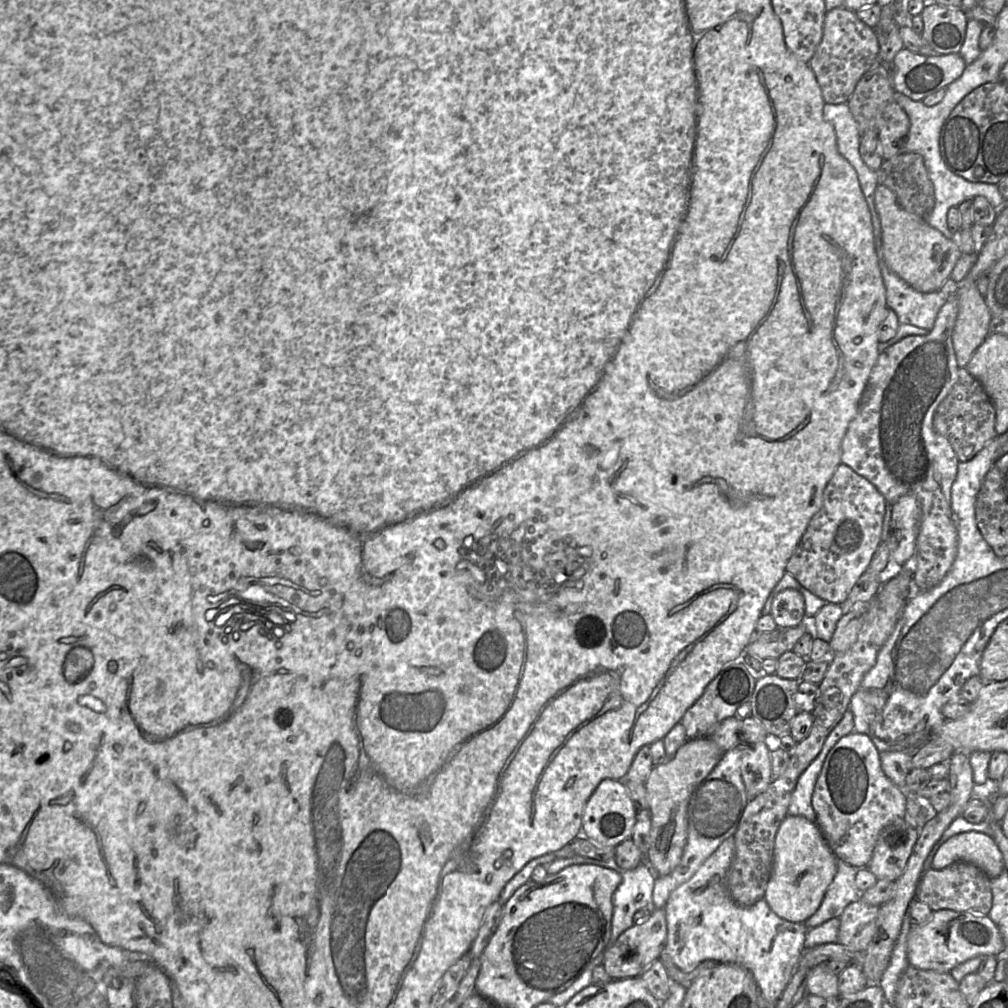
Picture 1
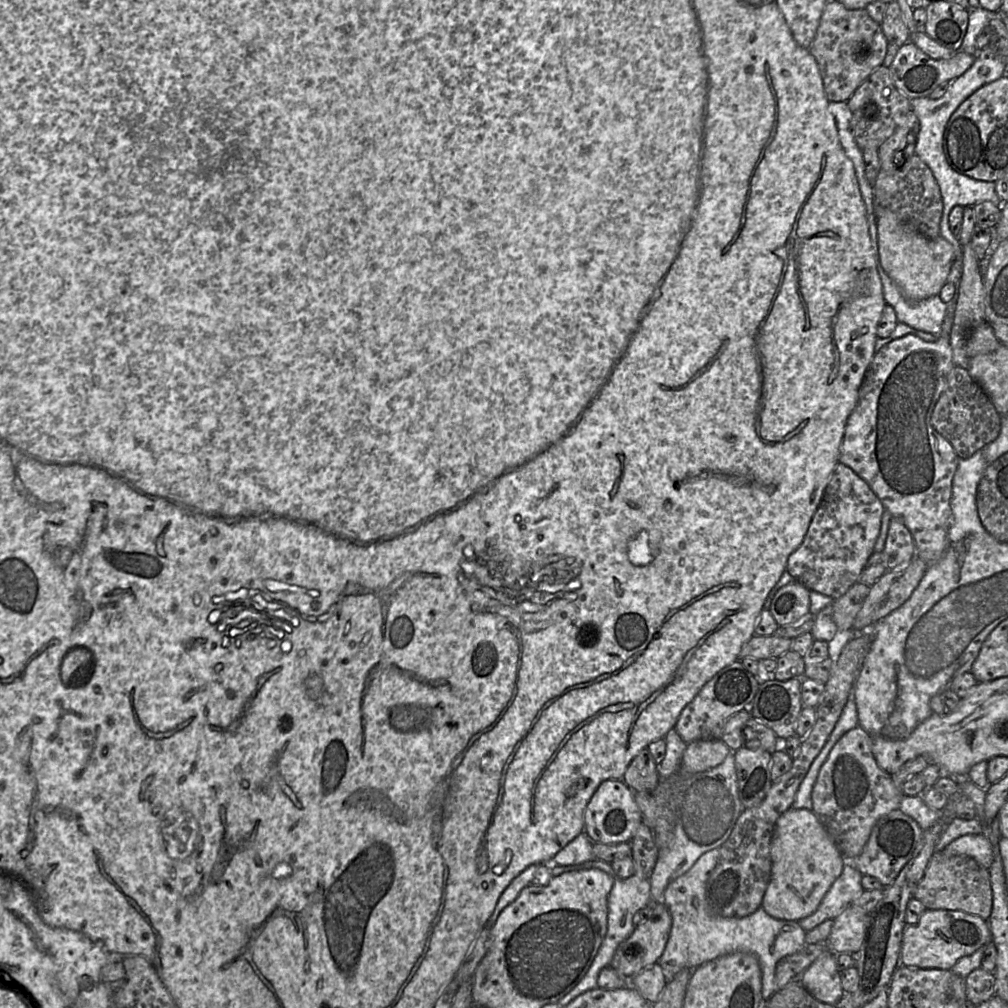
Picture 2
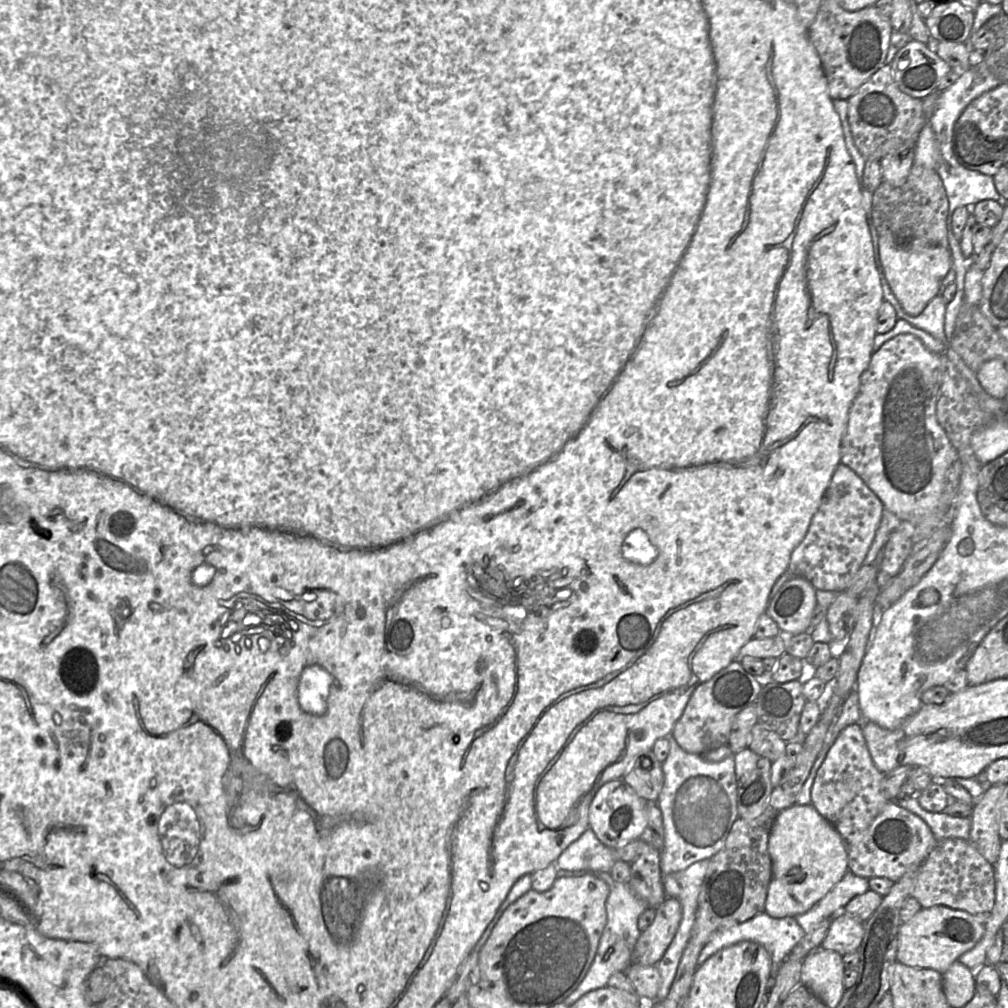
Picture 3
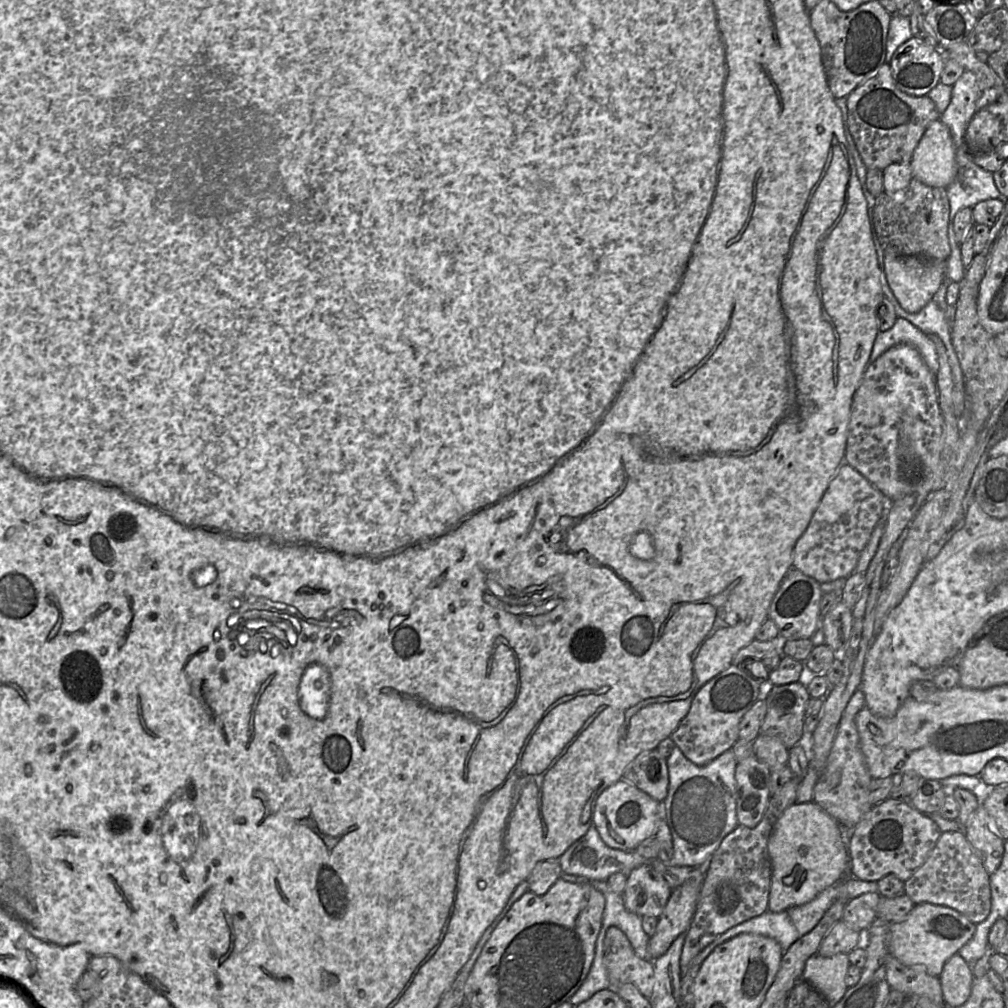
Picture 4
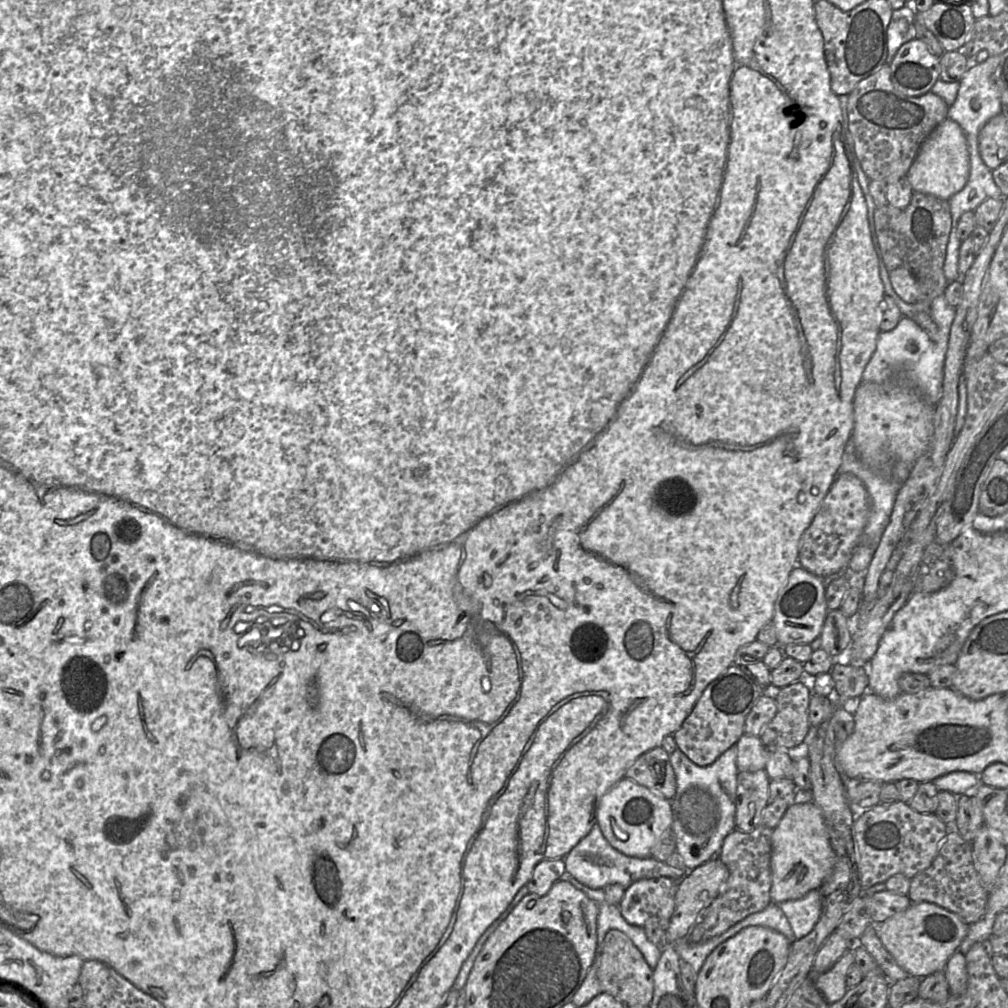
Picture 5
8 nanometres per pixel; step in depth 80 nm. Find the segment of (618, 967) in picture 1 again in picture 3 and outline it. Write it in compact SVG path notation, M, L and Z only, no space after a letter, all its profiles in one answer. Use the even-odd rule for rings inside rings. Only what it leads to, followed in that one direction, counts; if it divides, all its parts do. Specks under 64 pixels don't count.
M666 897L655 910L651 925L641 932L632 954L632 963L653 966L662 958L673 940L682 918L680 902Z

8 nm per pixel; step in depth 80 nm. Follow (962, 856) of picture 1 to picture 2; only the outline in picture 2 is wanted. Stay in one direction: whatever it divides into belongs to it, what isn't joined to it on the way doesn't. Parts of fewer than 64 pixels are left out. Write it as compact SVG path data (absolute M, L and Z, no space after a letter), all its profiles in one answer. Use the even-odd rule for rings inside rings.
M967 834L949 843L943 850L946 856L966 855L989 869L993 862L992 846L984 834Z

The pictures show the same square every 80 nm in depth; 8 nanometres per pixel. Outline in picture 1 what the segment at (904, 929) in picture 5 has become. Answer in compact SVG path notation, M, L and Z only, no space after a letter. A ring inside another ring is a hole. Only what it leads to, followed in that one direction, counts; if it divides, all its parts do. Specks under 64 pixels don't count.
M949 909L933 911L926 923L912 925L907 937L909 966L940 973L950 973L954 967L974 957L997 956L1003 948L1001 934L988 915Z

